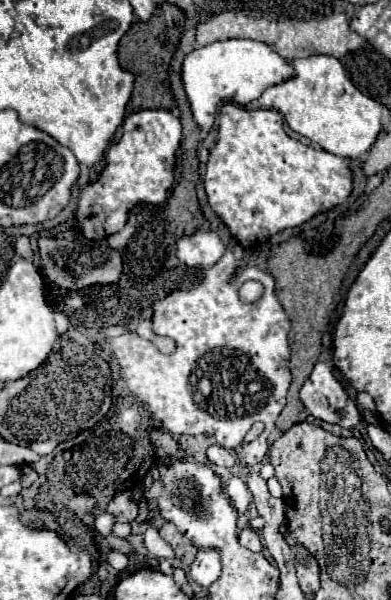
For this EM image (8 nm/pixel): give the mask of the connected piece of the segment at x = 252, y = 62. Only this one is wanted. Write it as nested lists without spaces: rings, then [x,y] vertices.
[[[219,40],[203,48],[195,48],[183,62],[183,86],[193,110],[193,116],[203,132],[209,132],[215,114],[223,102],[235,102],[247,106],[249,102],[257,100],[267,86],[275,86],[285,82],[295,74],[291,62],[279,56],[271,46],[257,40]]]

